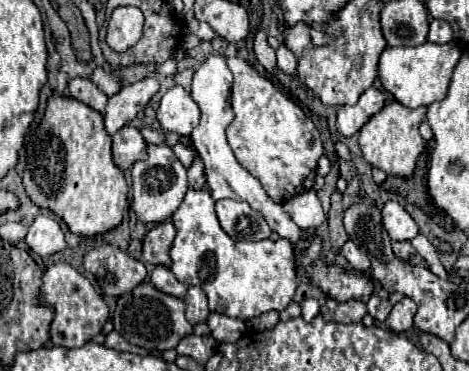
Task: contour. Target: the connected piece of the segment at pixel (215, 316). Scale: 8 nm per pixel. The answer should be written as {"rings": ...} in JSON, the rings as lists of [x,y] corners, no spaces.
{"rings":[[[211,313],[207,319],[207,325],[217,343],[225,343],[225,341],[233,343],[245,333],[245,323],[241,319],[231,319],[221,313]]]}

